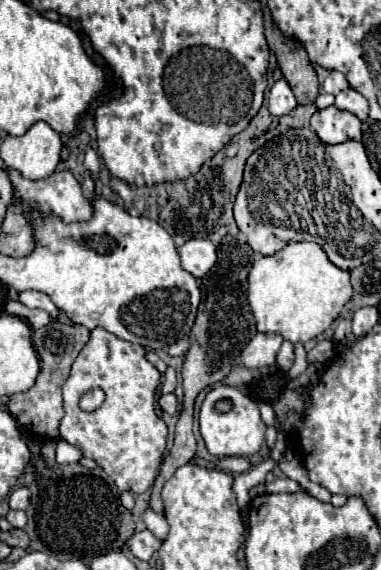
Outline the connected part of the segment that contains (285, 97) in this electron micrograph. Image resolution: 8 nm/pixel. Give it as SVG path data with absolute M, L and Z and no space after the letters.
M279 79L279 81L271 87L267 103L269 103L269 111L271 111L273 115L277 115L277 117L287 115L289 111L293 111L293 109L299 105L297 99L295 99L295 95L293 95L293 91L291 91L291 87L289 87L289 83L287 83L285 79Z

